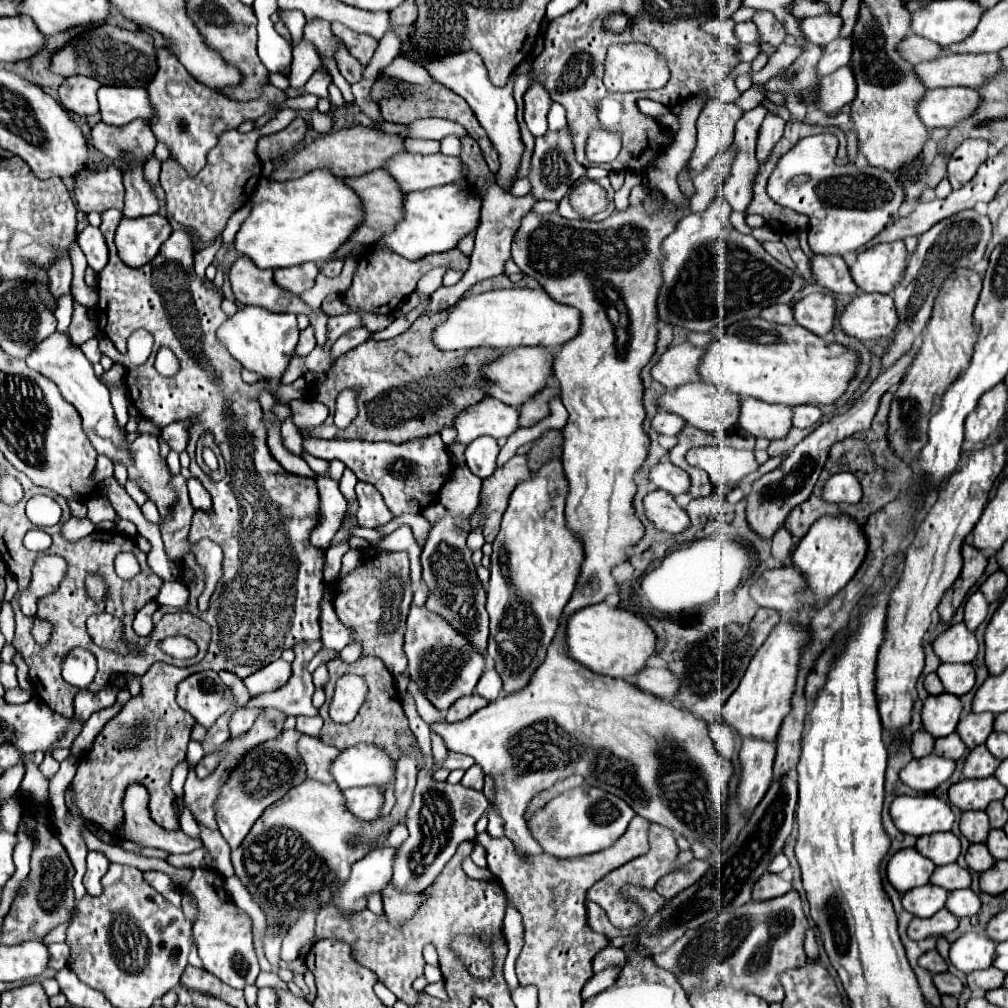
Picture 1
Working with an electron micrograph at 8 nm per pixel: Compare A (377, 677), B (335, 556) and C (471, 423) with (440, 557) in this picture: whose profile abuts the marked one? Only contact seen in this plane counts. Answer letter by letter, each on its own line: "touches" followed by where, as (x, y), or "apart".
A: apart
B: apart
C: apart

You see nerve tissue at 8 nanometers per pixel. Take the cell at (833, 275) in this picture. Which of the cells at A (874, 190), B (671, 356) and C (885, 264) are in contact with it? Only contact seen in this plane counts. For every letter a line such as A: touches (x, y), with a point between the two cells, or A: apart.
A: touches (830, 254)
B: apart
C: touches (853, 280)

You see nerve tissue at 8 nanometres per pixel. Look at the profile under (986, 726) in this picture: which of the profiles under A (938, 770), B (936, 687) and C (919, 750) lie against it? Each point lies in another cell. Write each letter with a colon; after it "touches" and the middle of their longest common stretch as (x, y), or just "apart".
A: apart
B: apart
C: apart

